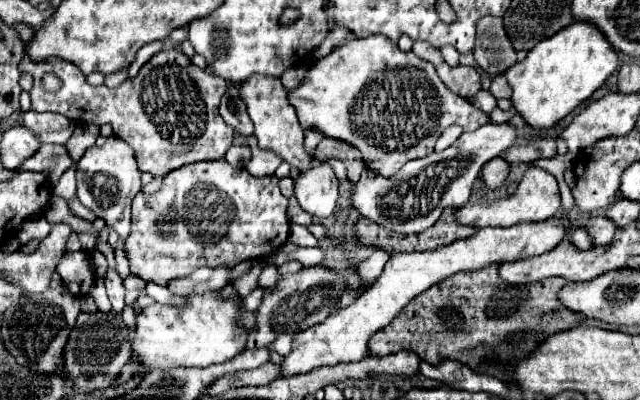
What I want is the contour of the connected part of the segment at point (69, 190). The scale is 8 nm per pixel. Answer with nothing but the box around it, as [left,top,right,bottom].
[53,165,77,203]

